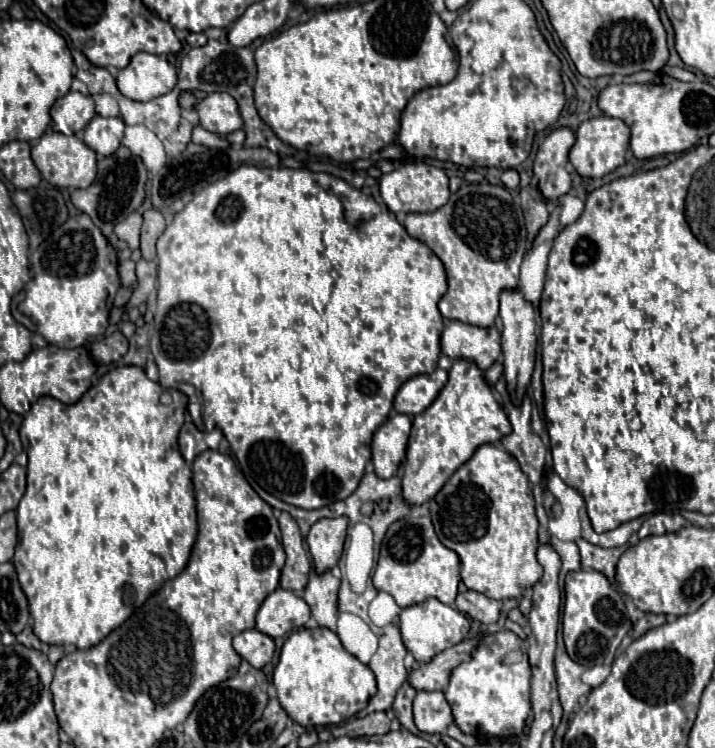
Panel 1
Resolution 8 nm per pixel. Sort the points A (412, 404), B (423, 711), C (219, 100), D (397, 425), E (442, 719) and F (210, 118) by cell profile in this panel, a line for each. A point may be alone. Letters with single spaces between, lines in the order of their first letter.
A
B E
C F
D

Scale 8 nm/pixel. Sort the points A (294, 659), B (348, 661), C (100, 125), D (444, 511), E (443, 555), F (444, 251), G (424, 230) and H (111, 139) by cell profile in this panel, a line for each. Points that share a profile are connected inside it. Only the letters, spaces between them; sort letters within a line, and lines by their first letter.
A B
C H
D
E
F G

